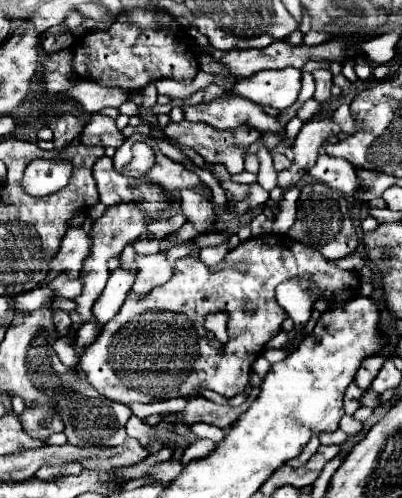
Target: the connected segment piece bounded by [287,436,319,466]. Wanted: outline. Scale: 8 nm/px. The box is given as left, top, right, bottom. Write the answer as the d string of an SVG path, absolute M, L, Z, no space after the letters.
M311 436L311 440L307 442L307 446L303 448L303 452L295 460L289 460L287 464L289 466L301 466L303 462L307 462L317 452L317 448L319 448L319 436Z

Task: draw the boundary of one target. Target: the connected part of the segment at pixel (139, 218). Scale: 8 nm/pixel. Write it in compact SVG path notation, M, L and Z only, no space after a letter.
M123 202L123 204L107 206L103 216L93 220L91 256L87 256L87 260L83 262L83 268L87 268L87 272L91 272L91 276L87 276L87 284L83 284L83 292L79 294L79 300L75 300L77 302L77 312L81 314L81 322L91 320L91 304L99 298L99 294L103 292L105 282L109 278L109 268L107 268L109 258L119 254L129 242L135 242L145 232L145 228L147 228L145 226L145 212L143 212L141 202Z

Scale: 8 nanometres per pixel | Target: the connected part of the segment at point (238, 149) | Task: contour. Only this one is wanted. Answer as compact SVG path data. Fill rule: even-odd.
M187 120L179 124L171 122L167 126L159 126L159 130L169 138L179 140L179 144L197 150L205 158L205 162L223 164L231 174L243 170L245 148L259 140L255 132L219 132L209 124Z

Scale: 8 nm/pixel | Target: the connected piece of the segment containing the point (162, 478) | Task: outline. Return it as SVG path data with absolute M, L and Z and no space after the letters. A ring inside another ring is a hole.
M163 462L153 472L153 480L155 482L169 482L169 480L175 480L179 474L181 474L181 464L179 462Z

